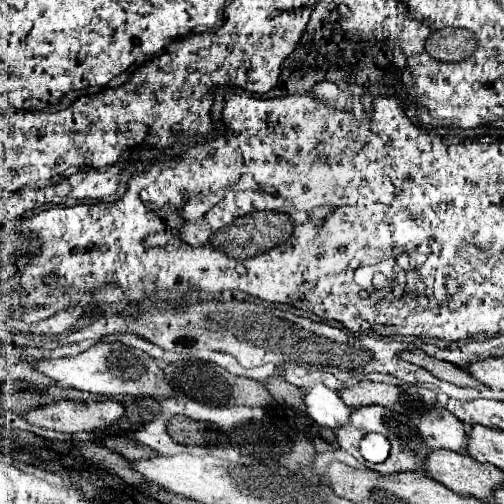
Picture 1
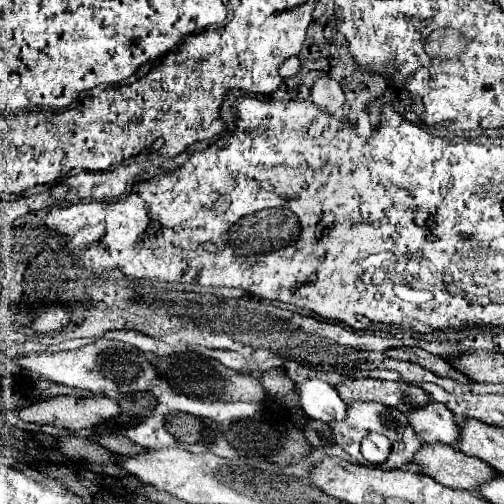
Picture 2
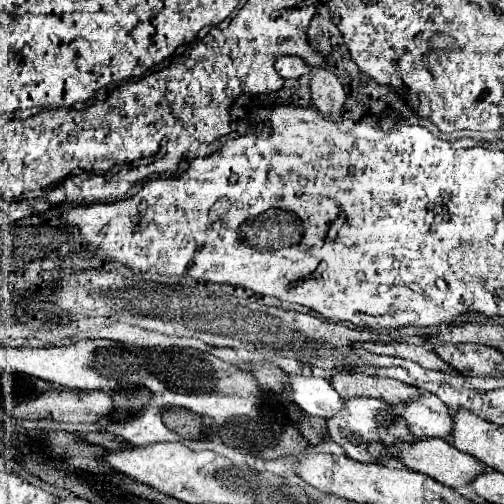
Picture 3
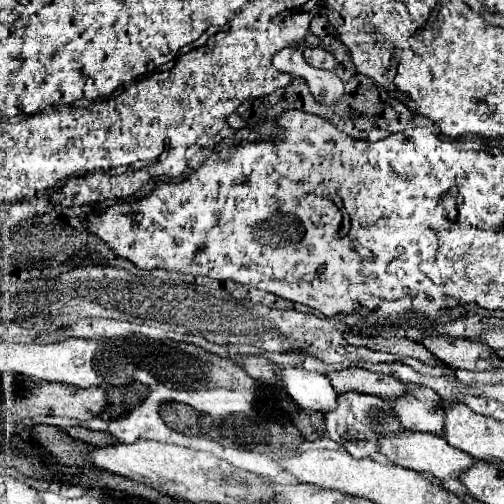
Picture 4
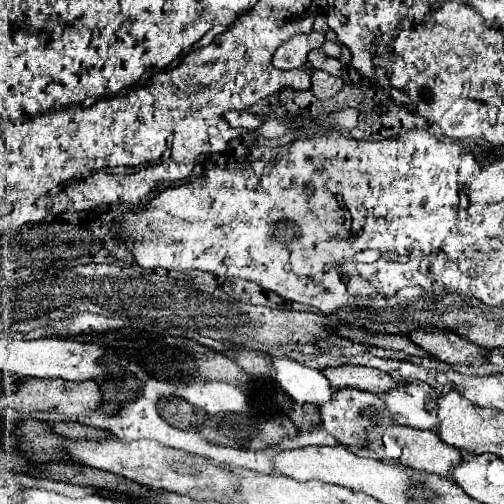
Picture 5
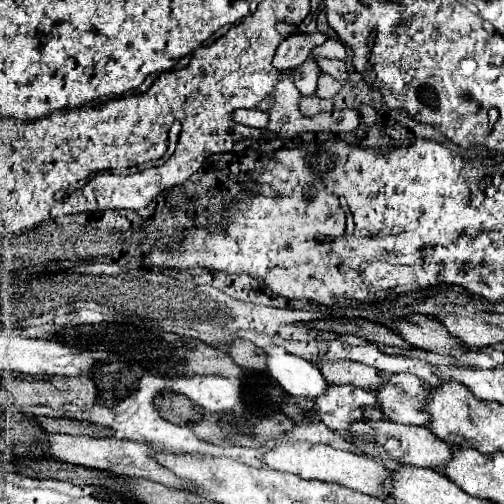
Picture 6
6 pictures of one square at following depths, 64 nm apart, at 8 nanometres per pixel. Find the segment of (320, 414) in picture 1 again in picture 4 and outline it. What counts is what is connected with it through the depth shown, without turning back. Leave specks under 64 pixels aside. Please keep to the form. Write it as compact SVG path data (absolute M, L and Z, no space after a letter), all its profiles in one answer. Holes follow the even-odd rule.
M288 366L280 370L280 380L298 406L316 412L336 408L338 394L334 392L330 380L324 374Z

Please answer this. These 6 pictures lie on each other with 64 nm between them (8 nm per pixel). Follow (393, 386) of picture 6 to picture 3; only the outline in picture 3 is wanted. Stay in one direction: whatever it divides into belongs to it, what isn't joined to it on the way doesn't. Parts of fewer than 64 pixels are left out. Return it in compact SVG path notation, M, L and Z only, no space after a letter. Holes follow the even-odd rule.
M424 392L416 400L404 404L400 408L400 414L406 420L406 426L412 436L448 440L448 434L452 432L450 410L438 396L430 392Z

